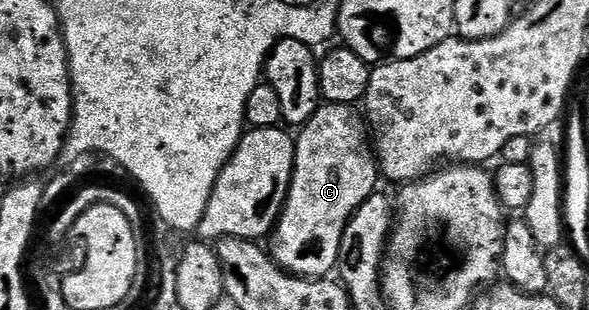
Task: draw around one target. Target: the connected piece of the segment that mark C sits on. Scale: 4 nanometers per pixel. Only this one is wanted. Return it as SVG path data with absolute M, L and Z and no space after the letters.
M324 103L323 105L320 105L317 113L315 113L314 116L308 120L306 125L298 131L299 136L297 134L294 141L294 168L291 172L290 184L285 192L285 199L287 198L287 200L284 208L282 206L273 231L269 236L267 250L270 257L276 262L276 265L279 265L288 273L295 274L302 278L321 280L330 275L328 273L334 268L334 266L336 269L342 255L343 232L346 230L347 223L354 217L354 213L359 209L359 206L363 204L366 199L371 198L378 189L377 180L380 181L381 172L378 168L378 161L374 156L374 151L369 137L369 130L364 117L360 113L358 115L354 110L355 108L348 103Z

